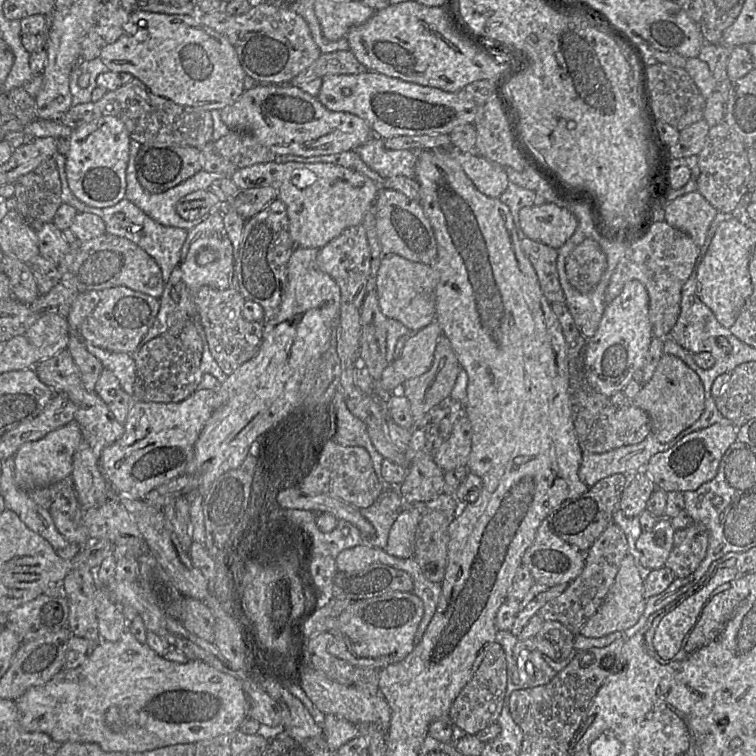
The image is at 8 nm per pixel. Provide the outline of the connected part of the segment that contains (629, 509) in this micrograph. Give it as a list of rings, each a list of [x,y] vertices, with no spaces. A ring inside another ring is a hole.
[[[645,471],[628,476],[617,510],[628,518],[638,517],[646,511],[647,502],[656,489],[657,486]]]

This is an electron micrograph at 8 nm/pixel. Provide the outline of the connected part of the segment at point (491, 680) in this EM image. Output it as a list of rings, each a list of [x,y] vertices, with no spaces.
[[[496,642],[483,648],[483,656],[469,682],[453,701],[448,717],[466,734],[475,735],[491,723],[497,722],[504,705],[507,689],[507,661],[502,646]]]

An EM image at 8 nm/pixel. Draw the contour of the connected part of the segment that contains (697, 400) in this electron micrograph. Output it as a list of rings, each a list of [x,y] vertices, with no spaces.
[[[664,354],[651,379],[642,385],[633,403],[645,411],[651,421],[652,434],[662,443],[675,439],[693,425],[705,408],[705,392],[698,374],[683,360]]]

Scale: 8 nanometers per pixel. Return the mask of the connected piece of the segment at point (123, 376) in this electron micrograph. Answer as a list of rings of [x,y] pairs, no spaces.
[[[87,343],[87,349],[100,360],[105,369],[113,372],[122,390],[135,397],[137,372],[133,356],[129,353],[111,352],[90,343]]]

